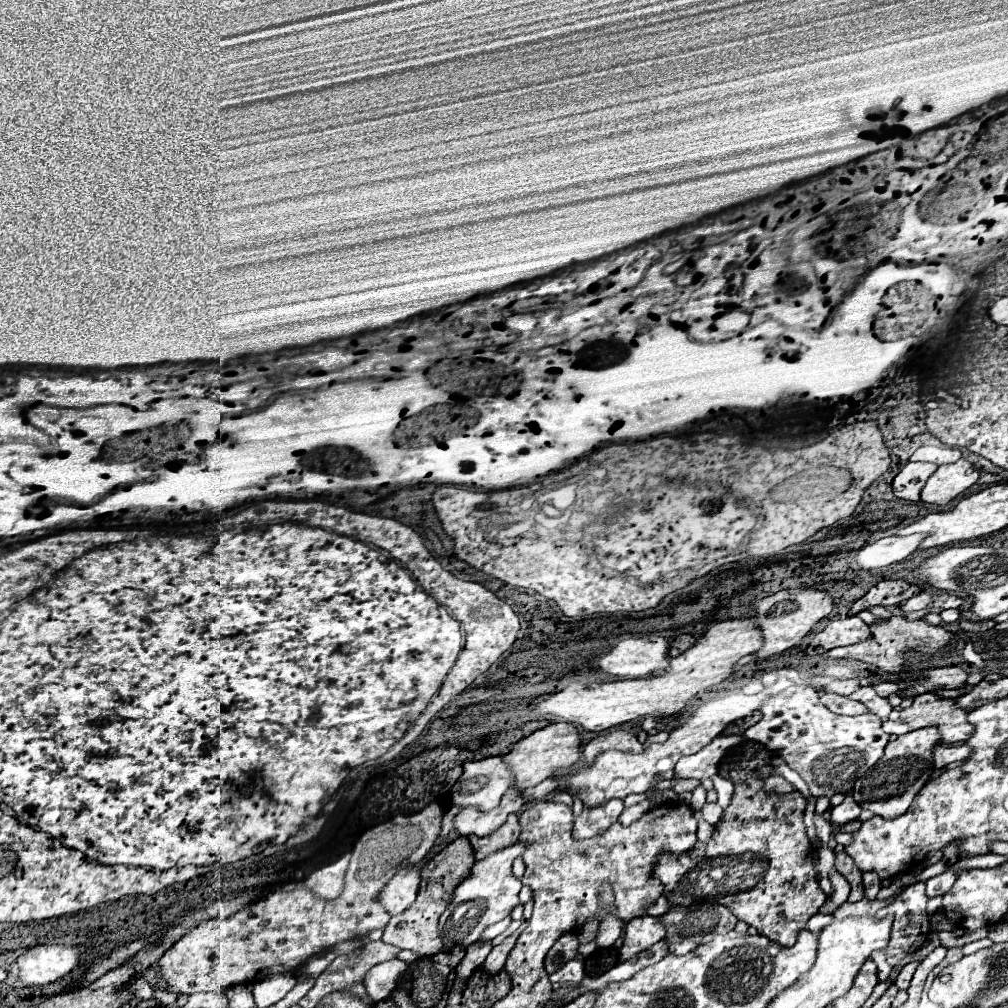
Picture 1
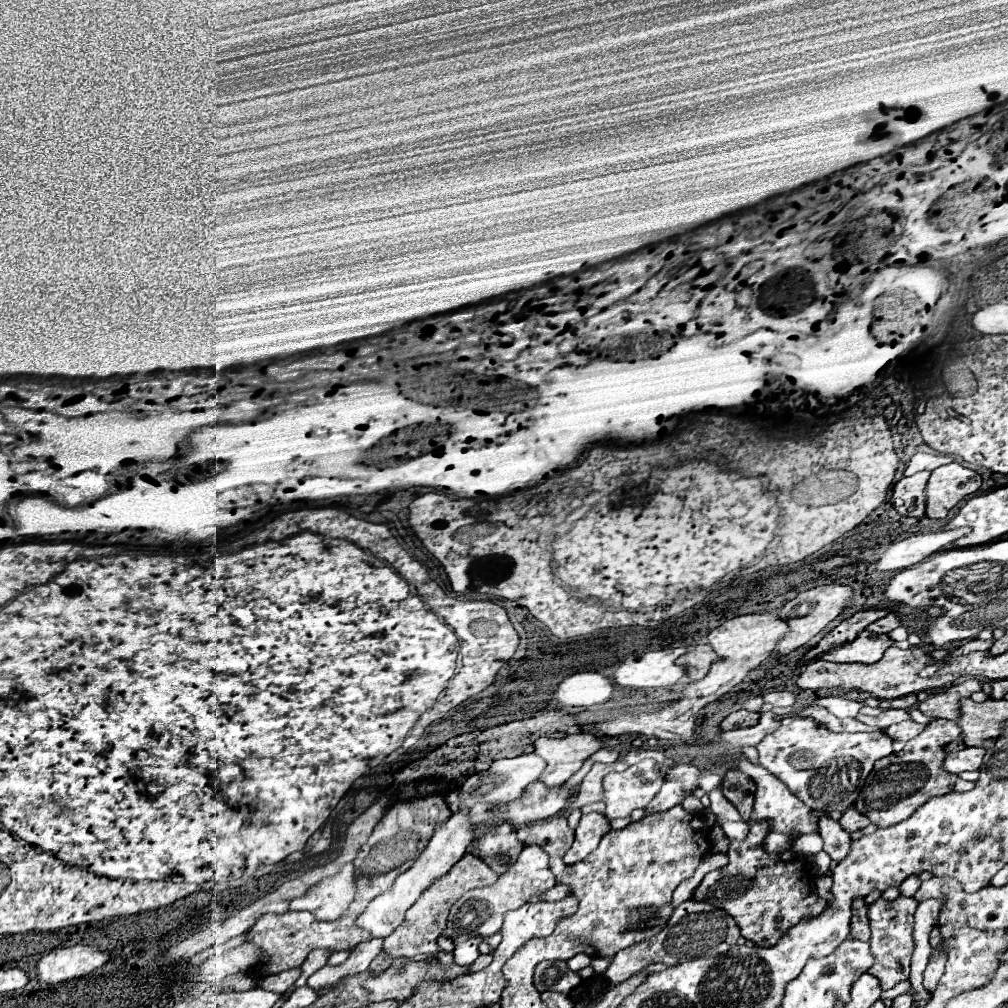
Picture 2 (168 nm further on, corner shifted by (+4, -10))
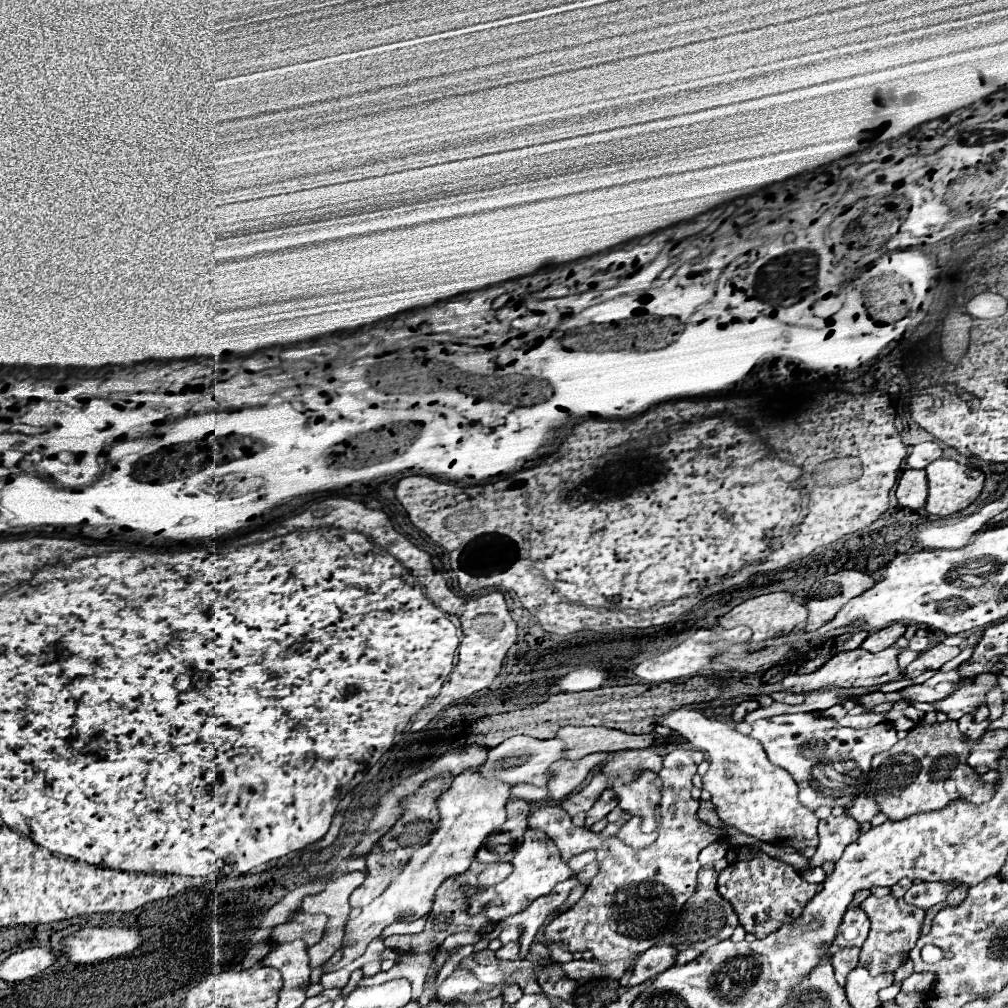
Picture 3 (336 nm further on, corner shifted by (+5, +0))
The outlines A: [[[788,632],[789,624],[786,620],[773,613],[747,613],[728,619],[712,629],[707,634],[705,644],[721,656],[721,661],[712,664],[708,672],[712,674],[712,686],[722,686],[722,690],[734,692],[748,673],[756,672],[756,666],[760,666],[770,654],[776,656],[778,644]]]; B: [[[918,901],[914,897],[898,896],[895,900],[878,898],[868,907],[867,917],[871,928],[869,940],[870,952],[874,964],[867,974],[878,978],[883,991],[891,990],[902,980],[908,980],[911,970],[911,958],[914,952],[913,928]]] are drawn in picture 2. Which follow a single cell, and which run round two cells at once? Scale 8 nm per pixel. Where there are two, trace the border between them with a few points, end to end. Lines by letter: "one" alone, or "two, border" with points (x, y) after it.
A: one
B: one

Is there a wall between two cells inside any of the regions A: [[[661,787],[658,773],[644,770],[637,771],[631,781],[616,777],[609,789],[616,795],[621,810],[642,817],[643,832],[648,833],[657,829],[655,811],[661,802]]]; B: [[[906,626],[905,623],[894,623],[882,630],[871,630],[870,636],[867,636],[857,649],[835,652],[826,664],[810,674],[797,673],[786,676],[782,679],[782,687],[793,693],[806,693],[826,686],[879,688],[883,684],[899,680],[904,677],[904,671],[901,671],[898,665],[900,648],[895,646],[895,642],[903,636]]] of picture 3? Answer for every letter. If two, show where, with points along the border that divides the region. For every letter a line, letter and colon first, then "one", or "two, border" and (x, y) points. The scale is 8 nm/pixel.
A: one
B: two, border (894, 644), (874, 653), (859, 647)

